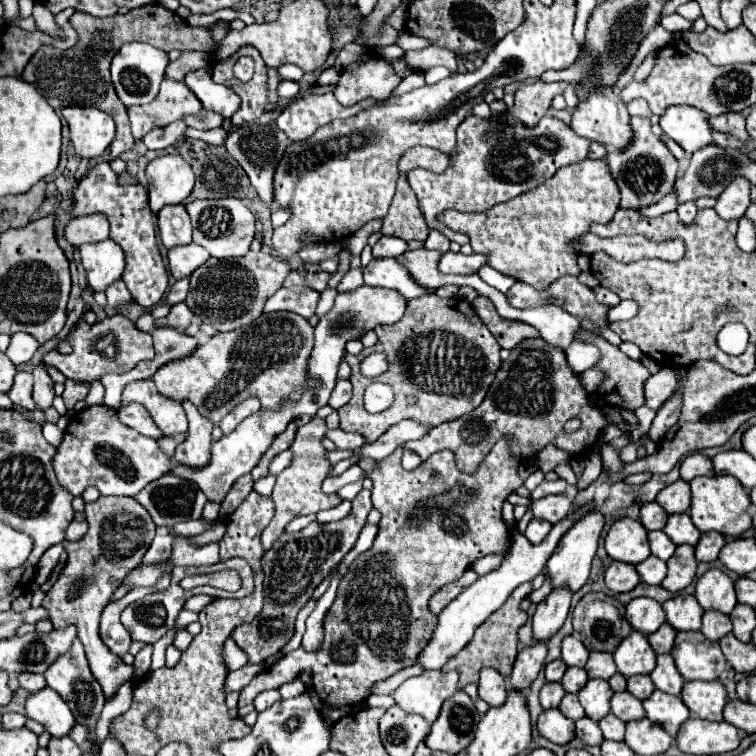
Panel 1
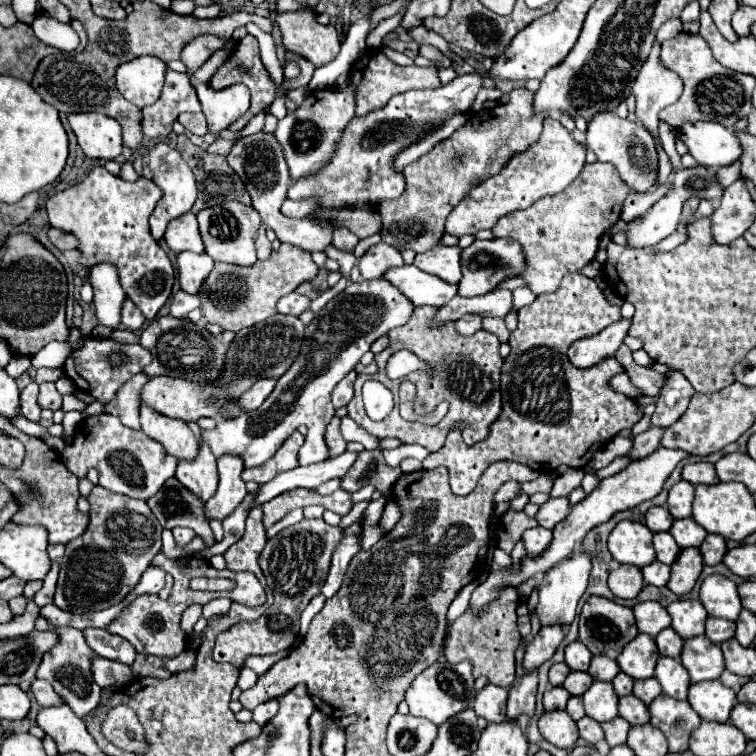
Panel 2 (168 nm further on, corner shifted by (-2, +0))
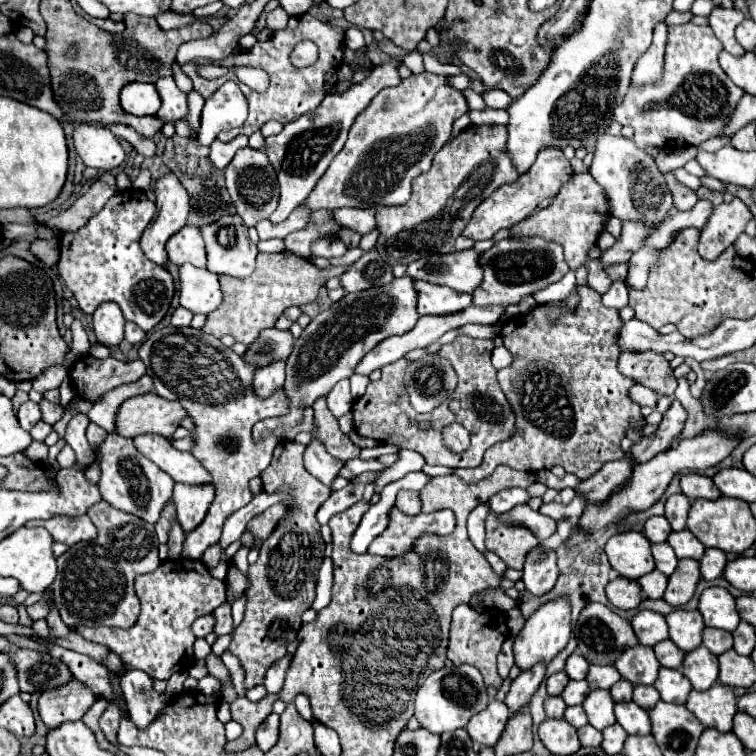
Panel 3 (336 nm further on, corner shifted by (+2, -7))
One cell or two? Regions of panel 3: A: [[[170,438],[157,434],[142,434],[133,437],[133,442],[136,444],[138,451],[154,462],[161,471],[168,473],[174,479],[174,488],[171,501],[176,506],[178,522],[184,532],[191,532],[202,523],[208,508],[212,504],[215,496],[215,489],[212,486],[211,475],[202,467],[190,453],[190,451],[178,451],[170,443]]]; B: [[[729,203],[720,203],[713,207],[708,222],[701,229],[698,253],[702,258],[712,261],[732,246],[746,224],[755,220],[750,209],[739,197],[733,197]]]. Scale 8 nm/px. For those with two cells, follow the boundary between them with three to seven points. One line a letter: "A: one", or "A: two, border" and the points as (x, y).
A: two, border (175, 482), (186, 482), (188, 484), (209, 483), (211, 485)
B: one

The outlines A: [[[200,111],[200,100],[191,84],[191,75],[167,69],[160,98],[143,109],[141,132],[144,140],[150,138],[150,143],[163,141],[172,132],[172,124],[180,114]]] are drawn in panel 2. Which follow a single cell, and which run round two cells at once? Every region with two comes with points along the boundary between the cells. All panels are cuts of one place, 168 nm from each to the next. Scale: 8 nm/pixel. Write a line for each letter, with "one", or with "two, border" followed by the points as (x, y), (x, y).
A: one

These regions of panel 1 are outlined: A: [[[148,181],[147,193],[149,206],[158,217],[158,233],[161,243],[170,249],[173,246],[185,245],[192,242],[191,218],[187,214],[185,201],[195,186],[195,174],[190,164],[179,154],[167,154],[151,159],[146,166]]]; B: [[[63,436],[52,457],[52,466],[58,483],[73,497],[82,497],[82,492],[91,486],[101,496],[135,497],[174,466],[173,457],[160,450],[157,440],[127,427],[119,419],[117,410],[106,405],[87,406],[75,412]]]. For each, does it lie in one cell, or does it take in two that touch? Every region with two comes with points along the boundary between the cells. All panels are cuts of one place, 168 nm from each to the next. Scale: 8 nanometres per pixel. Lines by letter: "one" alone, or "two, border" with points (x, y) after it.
A: two, border (183, 202), (167, 204), (156, 213)
B: one

